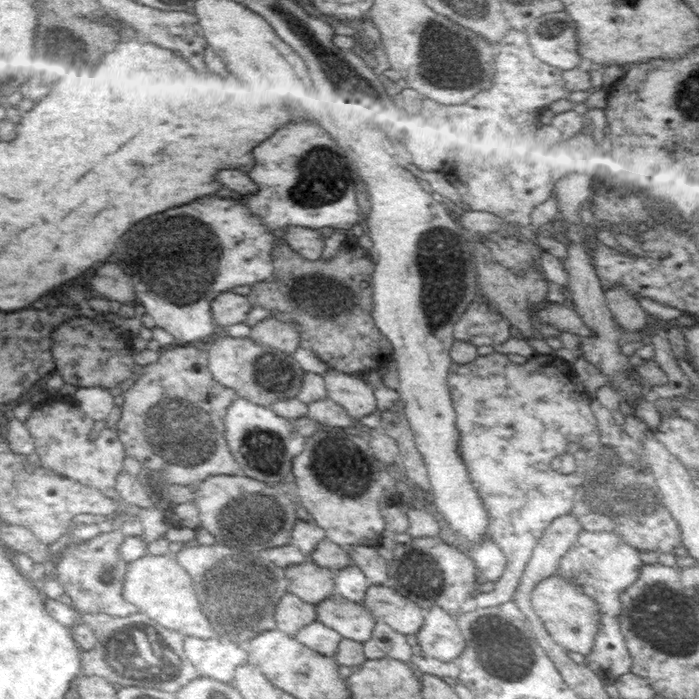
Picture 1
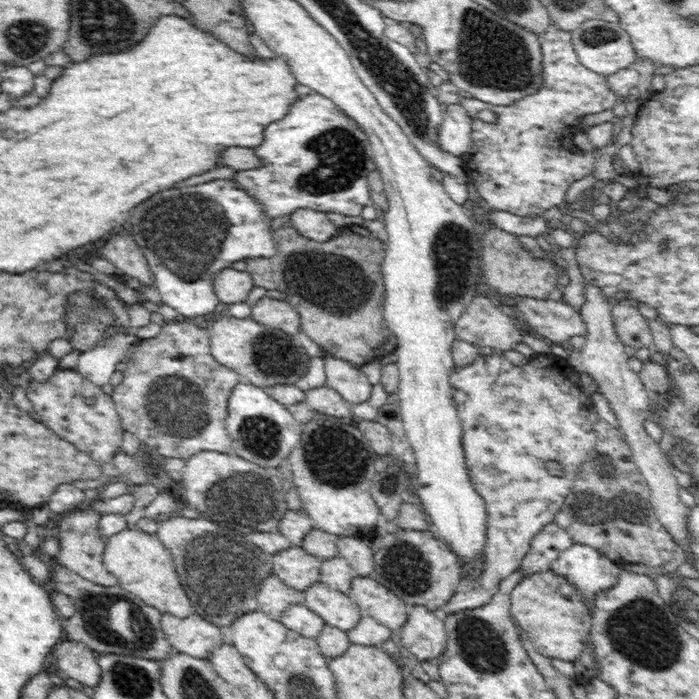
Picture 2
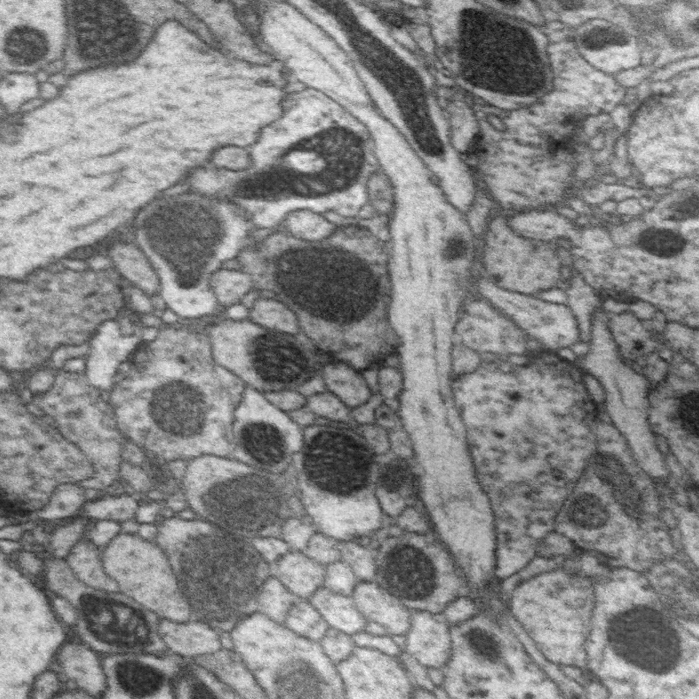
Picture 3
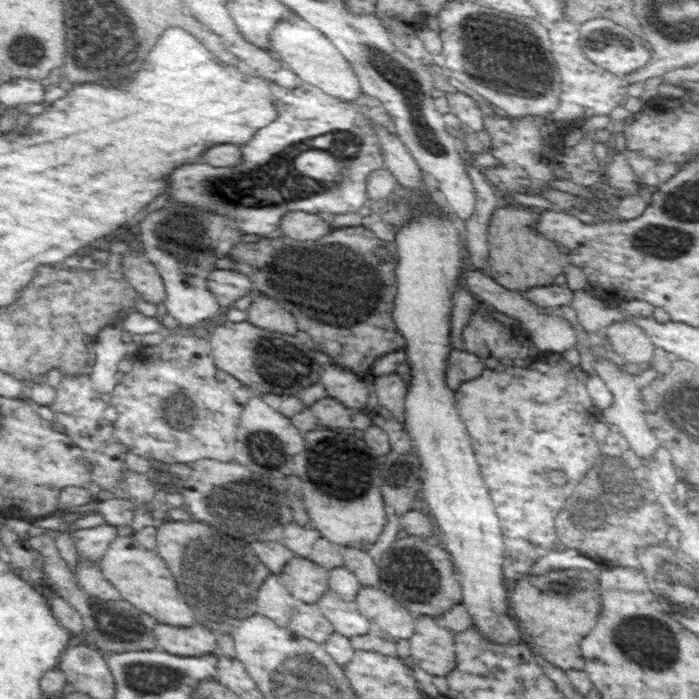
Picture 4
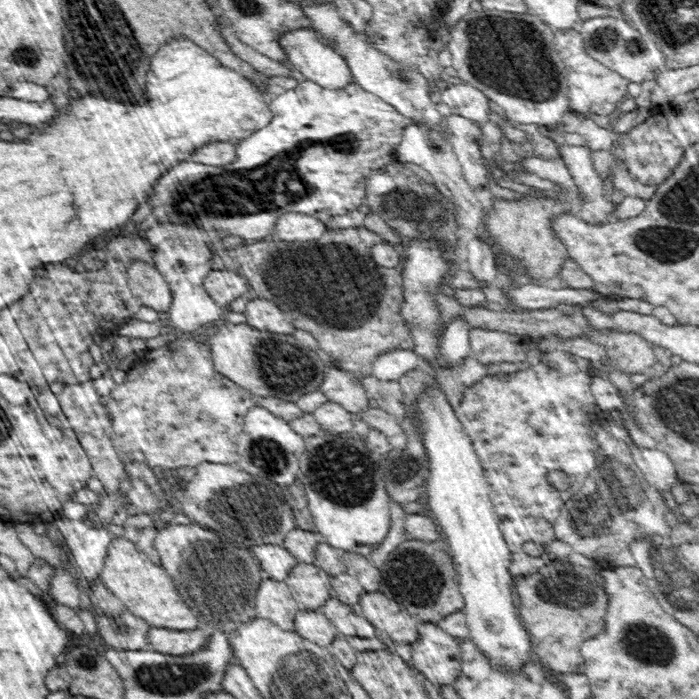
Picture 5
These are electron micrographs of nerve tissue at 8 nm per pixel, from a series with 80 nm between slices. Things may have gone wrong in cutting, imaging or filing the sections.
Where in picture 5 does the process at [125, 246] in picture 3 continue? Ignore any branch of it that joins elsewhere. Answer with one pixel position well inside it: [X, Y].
[147, 284]

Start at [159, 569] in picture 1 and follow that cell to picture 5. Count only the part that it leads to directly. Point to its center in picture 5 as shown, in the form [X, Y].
[146, 590]

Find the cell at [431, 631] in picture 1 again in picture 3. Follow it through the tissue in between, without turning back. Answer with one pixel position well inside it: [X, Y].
[428, 641]

